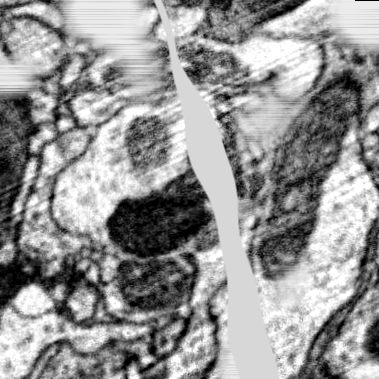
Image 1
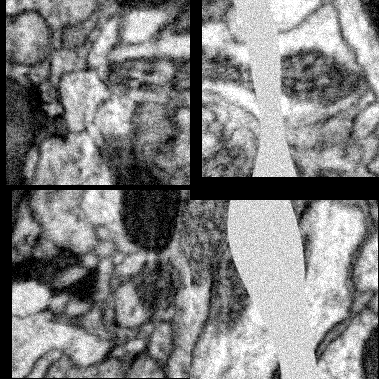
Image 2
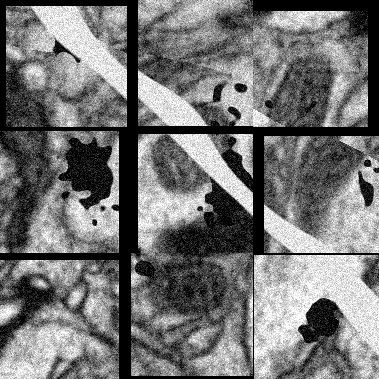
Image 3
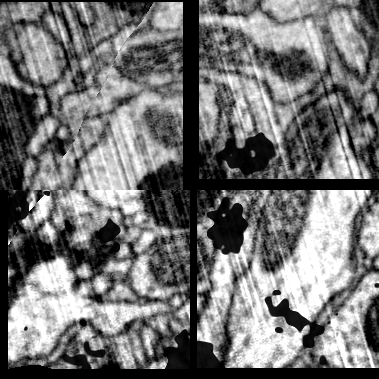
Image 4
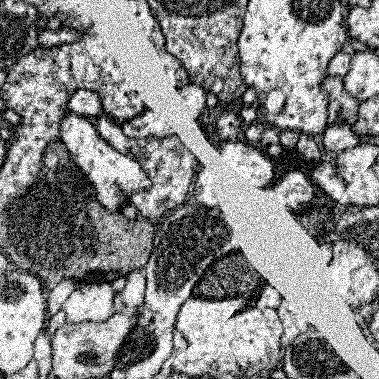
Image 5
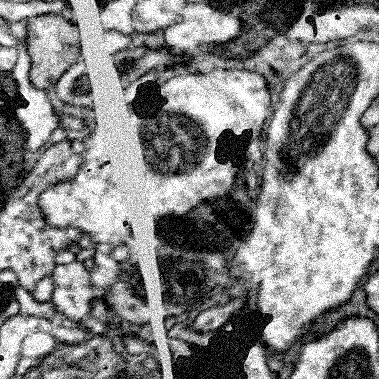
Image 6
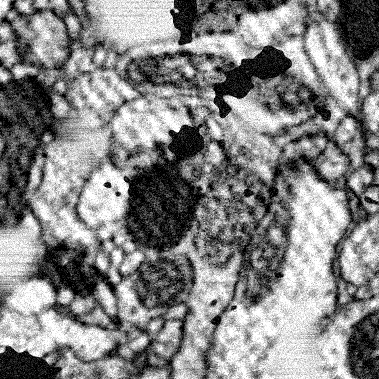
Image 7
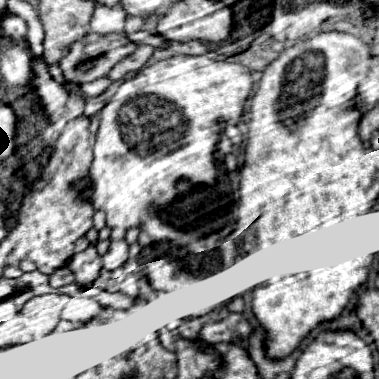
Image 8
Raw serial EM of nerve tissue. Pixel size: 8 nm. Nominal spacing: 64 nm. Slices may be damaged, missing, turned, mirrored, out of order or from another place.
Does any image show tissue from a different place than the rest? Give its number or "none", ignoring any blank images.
5

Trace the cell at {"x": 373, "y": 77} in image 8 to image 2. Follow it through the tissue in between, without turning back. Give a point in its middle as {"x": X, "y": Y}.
{"x": 368, "y": 119}

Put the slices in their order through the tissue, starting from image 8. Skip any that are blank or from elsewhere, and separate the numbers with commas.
8, 6, 3, 1, 4, 7, 2

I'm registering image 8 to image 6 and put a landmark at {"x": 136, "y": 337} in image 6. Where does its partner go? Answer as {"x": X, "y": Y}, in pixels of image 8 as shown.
{"x": 172, "y": 332}

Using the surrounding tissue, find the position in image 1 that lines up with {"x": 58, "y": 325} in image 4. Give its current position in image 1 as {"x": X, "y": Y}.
{"x": 32, "y": 350}

